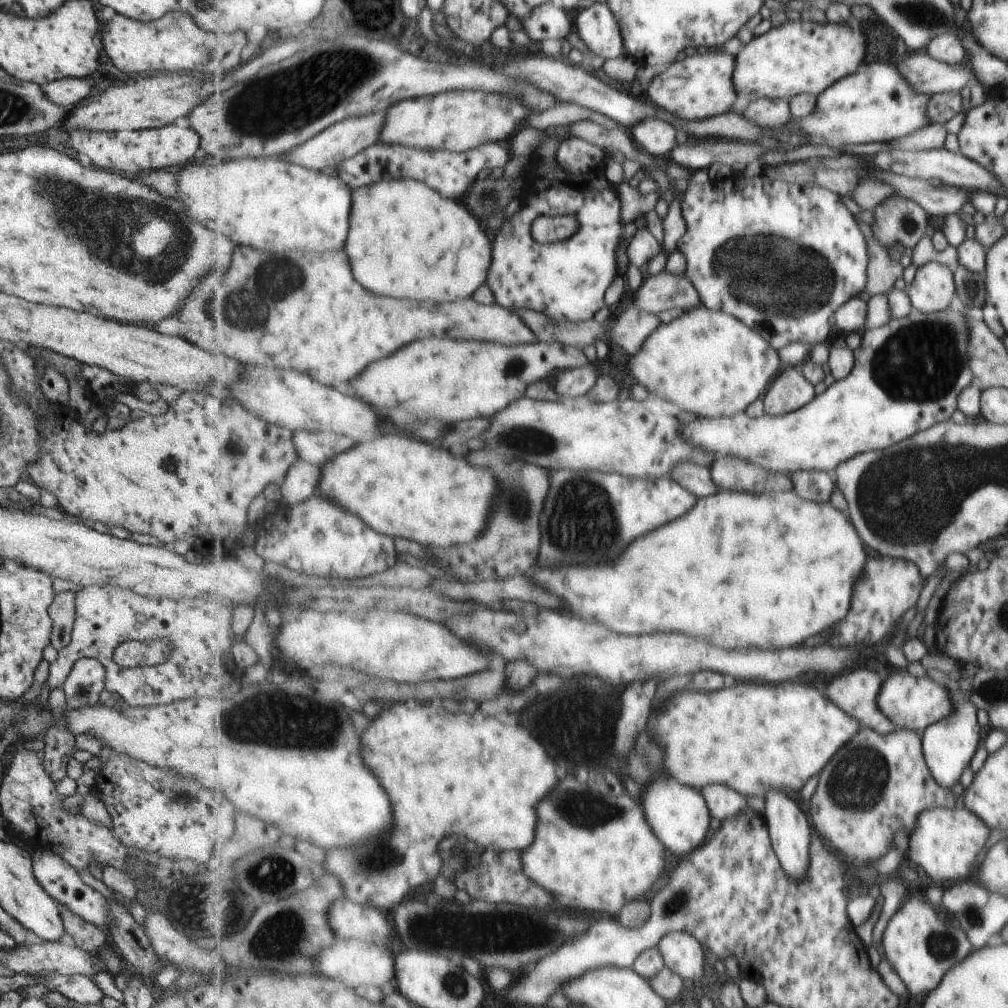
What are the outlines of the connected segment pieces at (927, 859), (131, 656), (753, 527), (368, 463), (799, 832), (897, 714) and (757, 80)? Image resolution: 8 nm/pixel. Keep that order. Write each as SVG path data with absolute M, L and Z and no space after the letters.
M931 807L923 809L916 816L916 825L907 834L907 848L904 852L905 867L923 868L931 880L943 882L944 886L971 880L967 875L973 858L983 848L990 829L977 815L965 807Z
M165 636L143 640L126 640L112 652L112 659L120 667L144 667L163 664L170 656L173 645Z
M722 490L708 497L697 499L696 505L681 518L637 538L633 544L627 546L627 550L615 558L613 562L607 562L603 566L549 566L549 568L535 568L533 582L543 586L549 594L561 598L561 612L573 618L583 618L591 622L599 622L603 626L609 626L611 630L619 634L657 634L657 632L685 632L689 636L701 638L705 642L717 644L721 648L759 648L759 650L773 650L773 648L791 648L797 646L817 634L823 634L827 628L831 628L835 622L843 620L851 608L851 594L853 584L859 580L863 568L867 562L867 550L863 546L863 540L859 538L855 526L851 520L833 508L831 504L817 504L809 502L805 498L799 498L795 492L767 492L765 494L753 494L739 491Z
M385 434L374 438L373 442L357 443L355 448L339 454L321 468L317 494L331 498L337 506L357 514L365 524L373 526L373 530L381 534L401 536L431 546L465 544L477 538L485 528L493 498L497 494L497 480L493 472L475 468L445 450L429 446L425 440L419 440L423 439L405 434Z
M769 789L764 800L764 817L768 824L773 848L784 869L798 881L802 881L809 870L810 846L812 845L811 824L803 808L785 792Z
M893 672L885 678L877 694L877 708L897 729L907 729L921 734L921 731L936 720L952 713L950 698L954 695L948 685L936 683L927 676L913 677L906 672Z
M802 19L785 20L782 25L753 38L737 54L734 81L736 90L739 91L740 104L745 105L761 97L790 101L803 93L818 97L832 84L859 71L863 67L865 54L867 36L863 33L863 26L857 31L849 23L834 23L829 20L826 23Z

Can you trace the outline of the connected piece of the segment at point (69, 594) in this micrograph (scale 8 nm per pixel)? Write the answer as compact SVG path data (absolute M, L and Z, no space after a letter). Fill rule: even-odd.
M66 590L55 594L48 606L51 621L50 645L58 651L70 641L70 630L74 621L75 592Z

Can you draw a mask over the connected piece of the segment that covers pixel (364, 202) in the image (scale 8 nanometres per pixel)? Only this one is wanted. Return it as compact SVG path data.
M387 180L377 186L358 188L352 192L352 206L351 232L345 252L349 254L357 282L367 290L393 298L453 302L469 298L487 280L493 250L481 224L465 206L443 198L427 184L417 180Z

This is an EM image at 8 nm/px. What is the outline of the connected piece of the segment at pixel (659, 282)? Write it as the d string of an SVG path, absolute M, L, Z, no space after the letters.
M666 270L647 277L639 292L633 295L633 304L642 311L659 314L671 308L691 311L701 307L700 294L685 274L669 274Z

